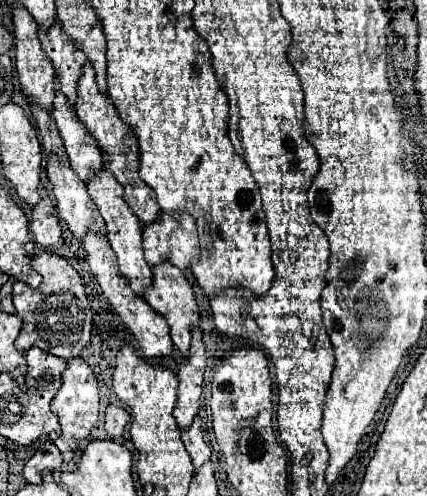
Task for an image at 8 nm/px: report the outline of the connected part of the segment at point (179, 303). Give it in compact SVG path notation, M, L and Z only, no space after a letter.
M168 260L160 262L158 266L152 268L152 284L144 290L144 300L156 310L160 312L168 326L170 326L170 336L172 336L172 342L178 346L180 354L186 356L188 354L188 346L190 346L190 340L192 340L192 334L190 334L190 326L198 322L198 304L194 300L194 292L192 292L192 286L188 284L184 272L172 264L168 264Z

